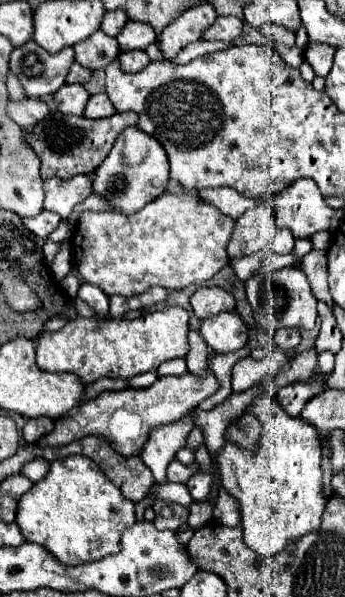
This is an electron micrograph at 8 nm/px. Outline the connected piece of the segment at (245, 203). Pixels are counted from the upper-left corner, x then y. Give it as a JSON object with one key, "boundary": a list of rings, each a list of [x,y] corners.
{"boundary":[[[209,188],[199,192],[203,200],[209,200],[215,208],[219,208],[225,216],[231,216],[233,220],[239,218],[245,210],[255,208],[259,202],[255,198],[245,198],[233,188]]]}

